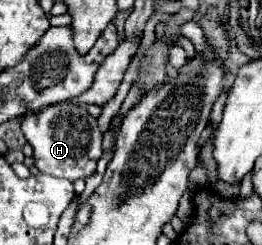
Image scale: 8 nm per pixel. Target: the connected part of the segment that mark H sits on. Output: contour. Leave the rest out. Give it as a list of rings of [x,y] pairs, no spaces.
[[[61,102],[45,106],[43,110],[31,110],[21,116],[21,130],[27,142],[33,146],[35,166],[49,176],[67,178],[75,182],[77,178],[87,178],[95,172],[97,160],[101,158],[101,138],[97,120],[79,104]]]

